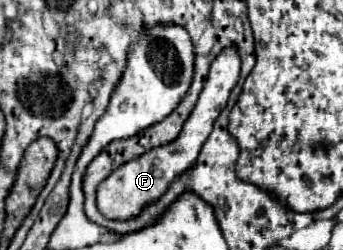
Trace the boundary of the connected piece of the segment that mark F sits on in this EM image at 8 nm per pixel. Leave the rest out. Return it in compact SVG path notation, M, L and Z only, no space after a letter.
M228 47L212 61L208 79L206 79L204 89L200 93L200 99L198 99L194 111L190 113L190 119L186 121L186 127L182 127L182 133L178 135L178 139L174 139L174 143L156 147L154 151L148 151L146 155L142 155L136 161L124 163L108 179L104 179L100 183L100 187L98 187L98 209L106 219L128 221L128 219L138 217L144 207L156 203L168 191L168 187L178 179L178 175L196 167L196 159L200 155L200 149L206 143L206 139L210 137L214 121L218 119L220 111L226 107L228 97L238 83L238 75L240 75L238 53L234 51L234 47Z

